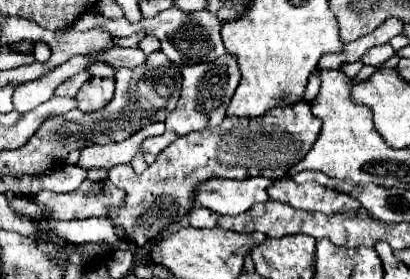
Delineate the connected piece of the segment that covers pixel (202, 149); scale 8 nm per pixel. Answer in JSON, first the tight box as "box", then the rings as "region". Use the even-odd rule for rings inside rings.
{"box":[108,102,322,246],"region":[[[296,102],[292,106],[272,108],[260,118],[250,118],[250,136],[244,134],[246,128],[246,122],[236,116],[228,116],[218,128],[192,132],[175,140],[160,152],[160,156],[156,156],[154,164],[150,164],[140,176],[134,174],[130,164],[111,168],[108,180],[126,190],[126,204],[112,208],[110,220],[122,226],[130,240],[144,246],[154,240],[160,230],[180,220],[186,210],[192,208],[192,190],[198,182],[216,176],[236,180],[244,180],[248,176],[264,176],[270,180],[284,178],[288,170],[310,152],[320,134],[322,122],[310,112],[308,102]]]}

